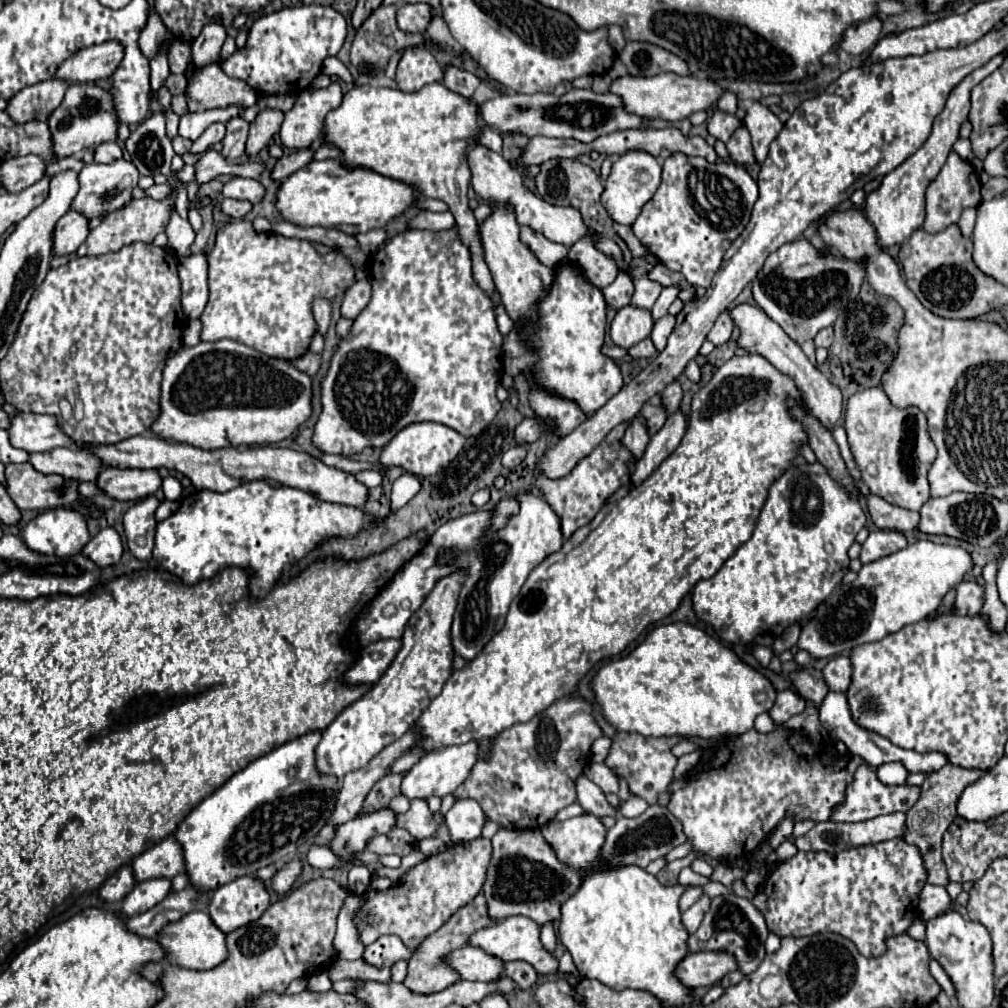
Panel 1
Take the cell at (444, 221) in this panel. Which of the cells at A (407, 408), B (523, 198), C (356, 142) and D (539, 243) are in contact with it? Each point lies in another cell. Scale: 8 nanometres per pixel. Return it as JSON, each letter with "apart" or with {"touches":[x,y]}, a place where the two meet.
{"A":{"touches":[432,230]},"B":"apart","C":{"touches":[452,215]},"D":"apart"}

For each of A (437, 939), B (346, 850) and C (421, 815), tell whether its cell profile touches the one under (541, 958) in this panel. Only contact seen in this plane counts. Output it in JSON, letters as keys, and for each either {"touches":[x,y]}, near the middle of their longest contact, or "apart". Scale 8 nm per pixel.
{"A":{"touches":[477,930]},"B":"apart","C":"apart"}

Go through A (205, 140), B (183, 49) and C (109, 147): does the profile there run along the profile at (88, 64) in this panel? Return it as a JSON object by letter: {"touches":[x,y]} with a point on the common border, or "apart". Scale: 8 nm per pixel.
{"A":"apart","B":"apart","C":"apart"}

